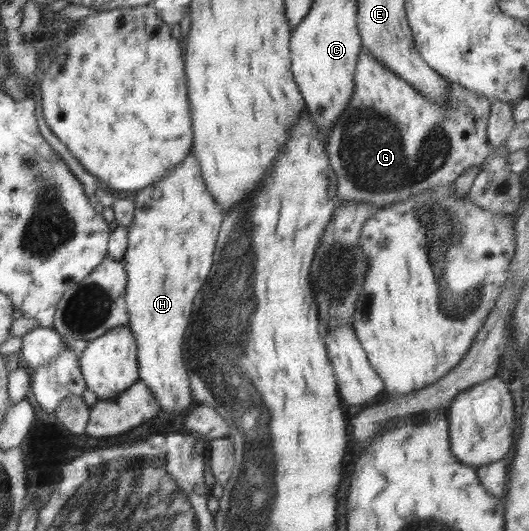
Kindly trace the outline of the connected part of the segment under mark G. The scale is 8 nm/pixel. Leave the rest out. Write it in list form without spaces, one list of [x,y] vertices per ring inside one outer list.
[[[362,46],[355,70],[355,90],[326,137],[326,152],[336,176],[336,200],[339,204],[354,202],[383,209],[439,184],[454,183],[465,170],[485,163],[490,153],[486,131],[489,110],[489,99],[451,80],[447,80],[447,106],[431,102]]]

